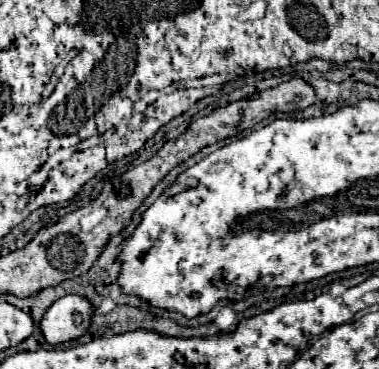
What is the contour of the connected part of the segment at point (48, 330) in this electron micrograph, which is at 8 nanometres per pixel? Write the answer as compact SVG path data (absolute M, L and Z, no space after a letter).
M65 295L55 301L41 323L43 337L57 345L71 339L79 339L89 331L93 317L93 305L81 295Z

